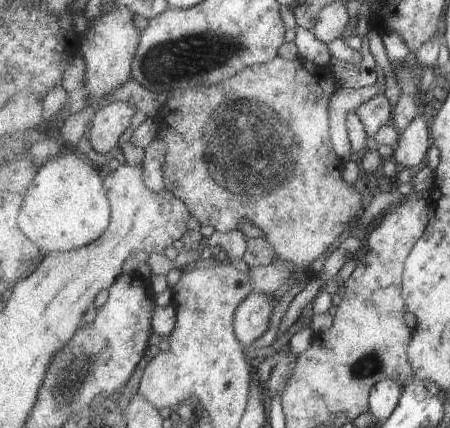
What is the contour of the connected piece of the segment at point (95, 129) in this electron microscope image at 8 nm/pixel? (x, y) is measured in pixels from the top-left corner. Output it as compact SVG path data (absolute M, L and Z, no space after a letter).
M115 100L102 107L93 118L89 130L91 147L105 155L131 131L131 119L137 113L135 105L130 102Z

